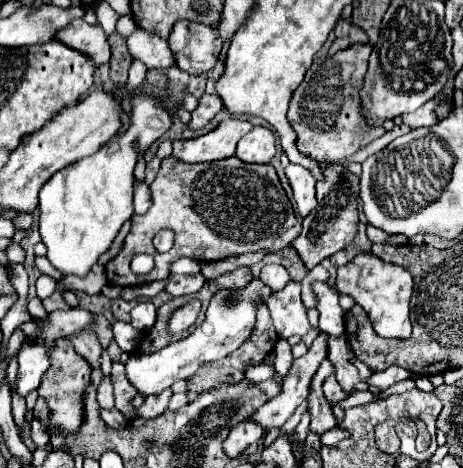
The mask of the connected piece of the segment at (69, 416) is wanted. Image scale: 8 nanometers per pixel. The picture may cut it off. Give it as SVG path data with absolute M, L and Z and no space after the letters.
M58 340L58 346L52 350L50 356L50 368L42 378L42 384L38 388L38 394L48 402L52 412L52 424L62 428L66 434L72 434L82 424L84 408L80 408L80 396L84 394L84 388L90 382L90 364L76 354L70 340Z

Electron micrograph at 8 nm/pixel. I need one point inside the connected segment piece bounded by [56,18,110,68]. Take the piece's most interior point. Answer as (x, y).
(90, 40)

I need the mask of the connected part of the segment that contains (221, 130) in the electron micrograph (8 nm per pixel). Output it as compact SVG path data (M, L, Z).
M228 118L222 120L212 132L204 136L192 140L176 140L172 156L188 164L224 160L236 152L238 140L250 130L252 130L250 122Z

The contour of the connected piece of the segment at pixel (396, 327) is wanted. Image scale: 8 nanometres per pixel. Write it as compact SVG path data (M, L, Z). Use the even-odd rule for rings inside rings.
M358 254L344 268L336 272L334 288L340 294L348 294L364 308L372 328L382 338L408 338L412 332L410 326L410 294L412 294L412 276L408 270L398 268L396 264L384 264L374 254Z

